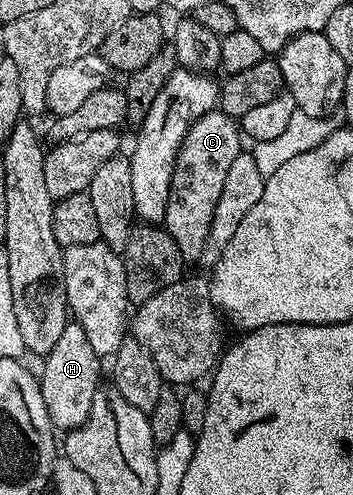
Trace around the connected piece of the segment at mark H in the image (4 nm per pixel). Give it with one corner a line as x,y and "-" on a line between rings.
69,322
62,330
62,335
54,345
54,350
50,350
50,354
43,357
42,364
44,364
44,369
39,369
38,379
42,390
42,402
46,402
46,414
50,414
53,428
64,434
71,432
74,428
80,428
82,422
90,418
90,406
94,406
94,394
102,387
102,380
100,380
102,357
94,350
94,346
90,346
82,326

